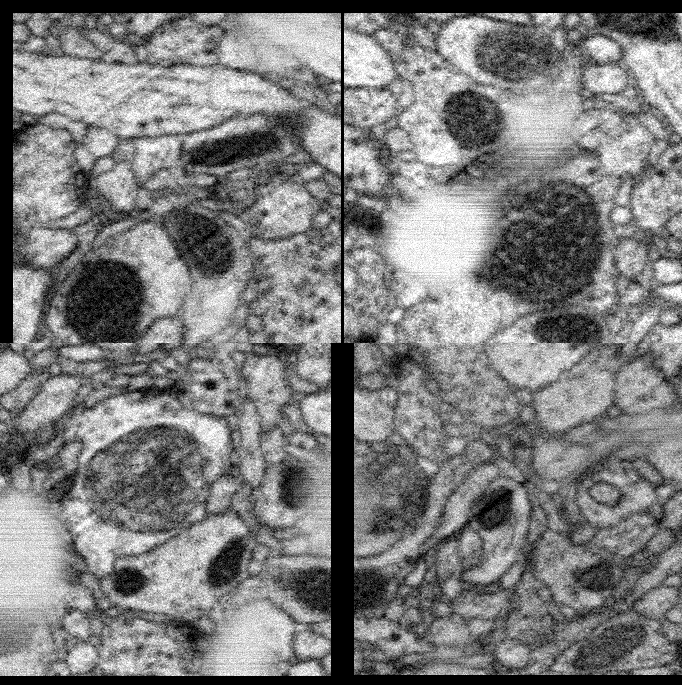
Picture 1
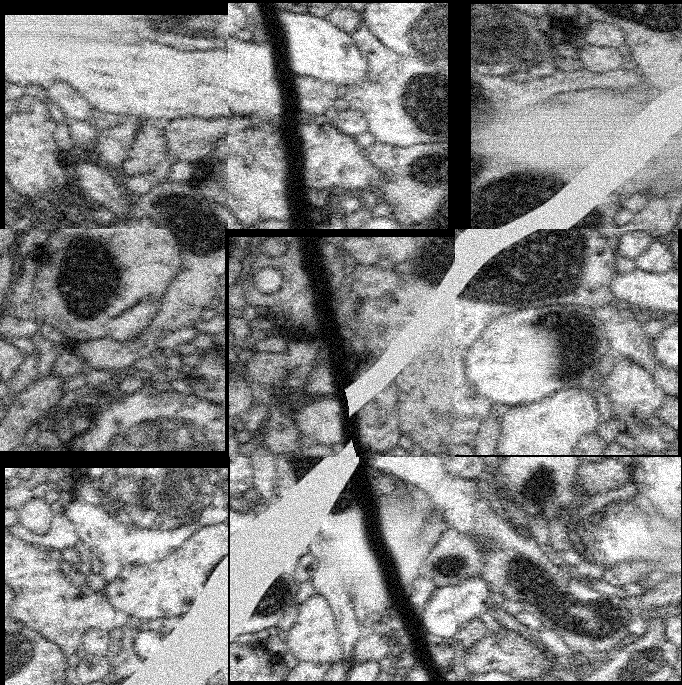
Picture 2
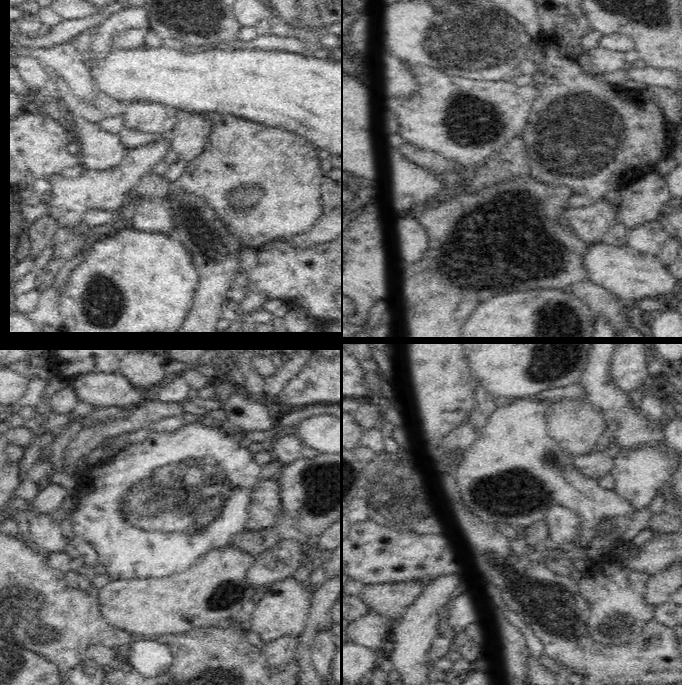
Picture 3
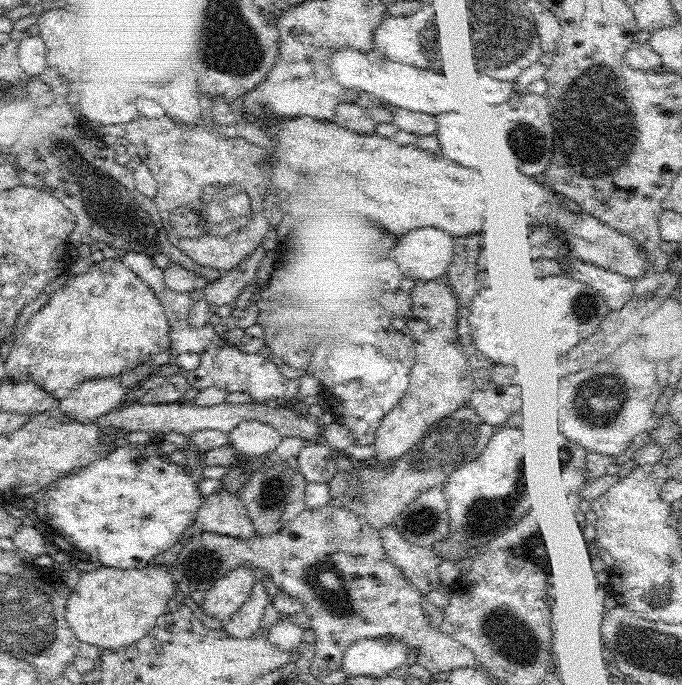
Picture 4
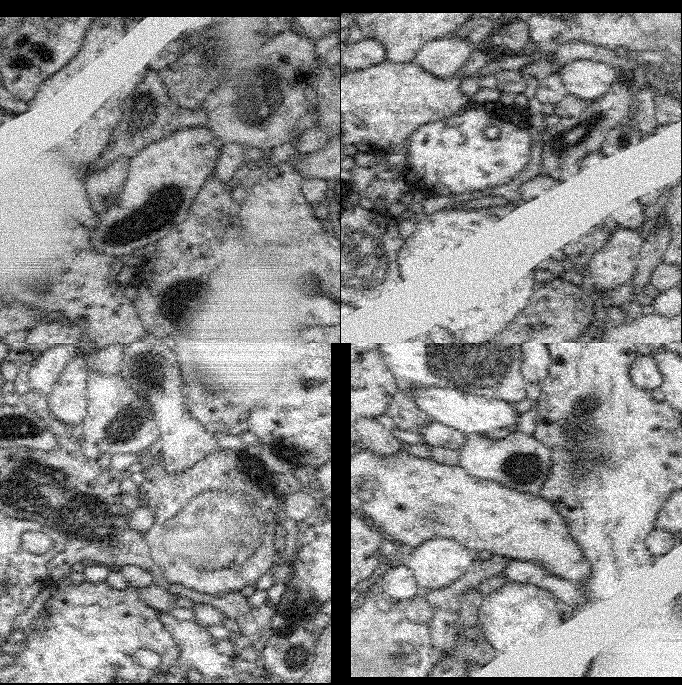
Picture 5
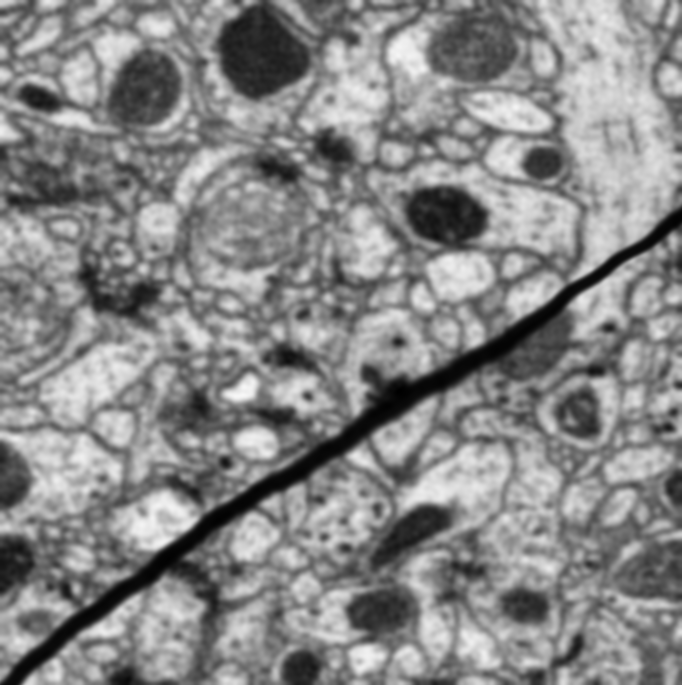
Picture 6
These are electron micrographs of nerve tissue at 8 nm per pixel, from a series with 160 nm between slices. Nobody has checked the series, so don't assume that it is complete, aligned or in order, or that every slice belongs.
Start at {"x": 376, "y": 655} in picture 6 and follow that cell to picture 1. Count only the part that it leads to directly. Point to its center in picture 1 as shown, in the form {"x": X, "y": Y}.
{"x": 501, "y": 515}

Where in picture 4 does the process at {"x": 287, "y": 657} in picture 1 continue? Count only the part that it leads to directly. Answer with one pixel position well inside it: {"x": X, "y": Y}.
{"x": 222, "y": 601}

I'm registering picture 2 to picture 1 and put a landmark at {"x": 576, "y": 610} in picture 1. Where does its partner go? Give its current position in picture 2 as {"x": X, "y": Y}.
{"x": 576, "y": 647}

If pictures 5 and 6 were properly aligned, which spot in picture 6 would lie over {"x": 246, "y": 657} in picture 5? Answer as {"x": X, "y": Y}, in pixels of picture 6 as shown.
{"x": 276, "y": 345}

